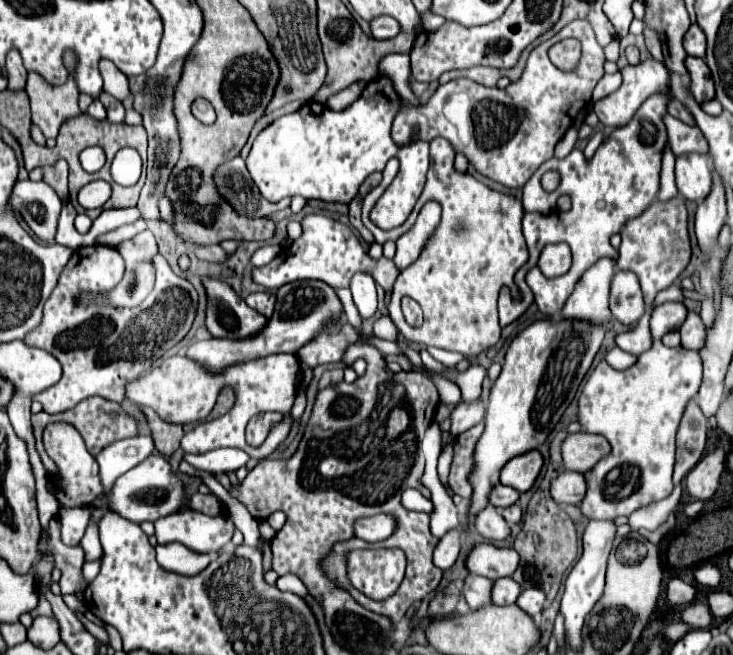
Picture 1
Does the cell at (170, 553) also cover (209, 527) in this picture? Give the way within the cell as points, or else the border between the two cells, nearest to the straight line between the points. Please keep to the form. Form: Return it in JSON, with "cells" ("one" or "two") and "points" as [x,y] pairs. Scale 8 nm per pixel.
{"cells":"two","points":[[157,544],[169,544],[170,542],[179,542],[180,544],[184,544],[186,548],[194,550],[194,552],[201,552],[204,554],[212,555]]}

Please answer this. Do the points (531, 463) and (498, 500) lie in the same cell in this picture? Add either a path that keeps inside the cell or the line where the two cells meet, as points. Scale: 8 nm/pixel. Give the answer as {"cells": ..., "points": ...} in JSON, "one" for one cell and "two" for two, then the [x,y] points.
{"cells":"two","points":[[500,483],[505,484],[506,486],[511,486],[512,488],[515,488],[516,490],[518,490],[518,492],[521,493]]}

